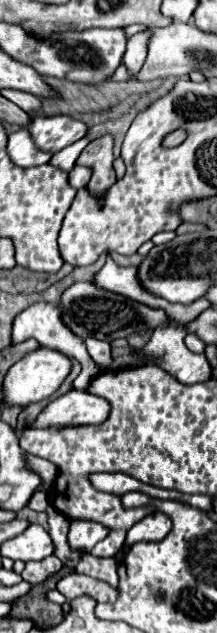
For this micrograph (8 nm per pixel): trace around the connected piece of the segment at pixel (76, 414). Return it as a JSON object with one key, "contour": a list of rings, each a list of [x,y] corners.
{"contour":[[[72,389],[66,395],[48,403],[44,411],[36,417],[34,427],[64,429],[80,425],[98,425],[108,419],[108,413],[110,403],[106,399]]]}

